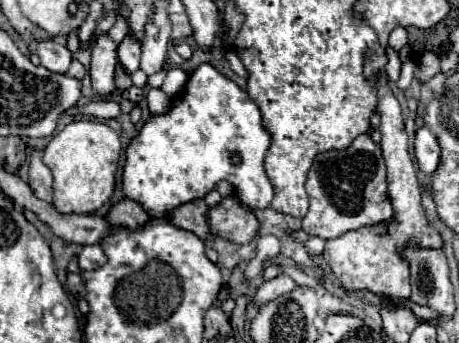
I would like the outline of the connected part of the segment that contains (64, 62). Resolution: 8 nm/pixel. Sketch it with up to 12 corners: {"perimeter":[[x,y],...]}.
{"perimeter":[[43,40],[37,46],[41,66],[65,74],[71,52],[65,44]]}

